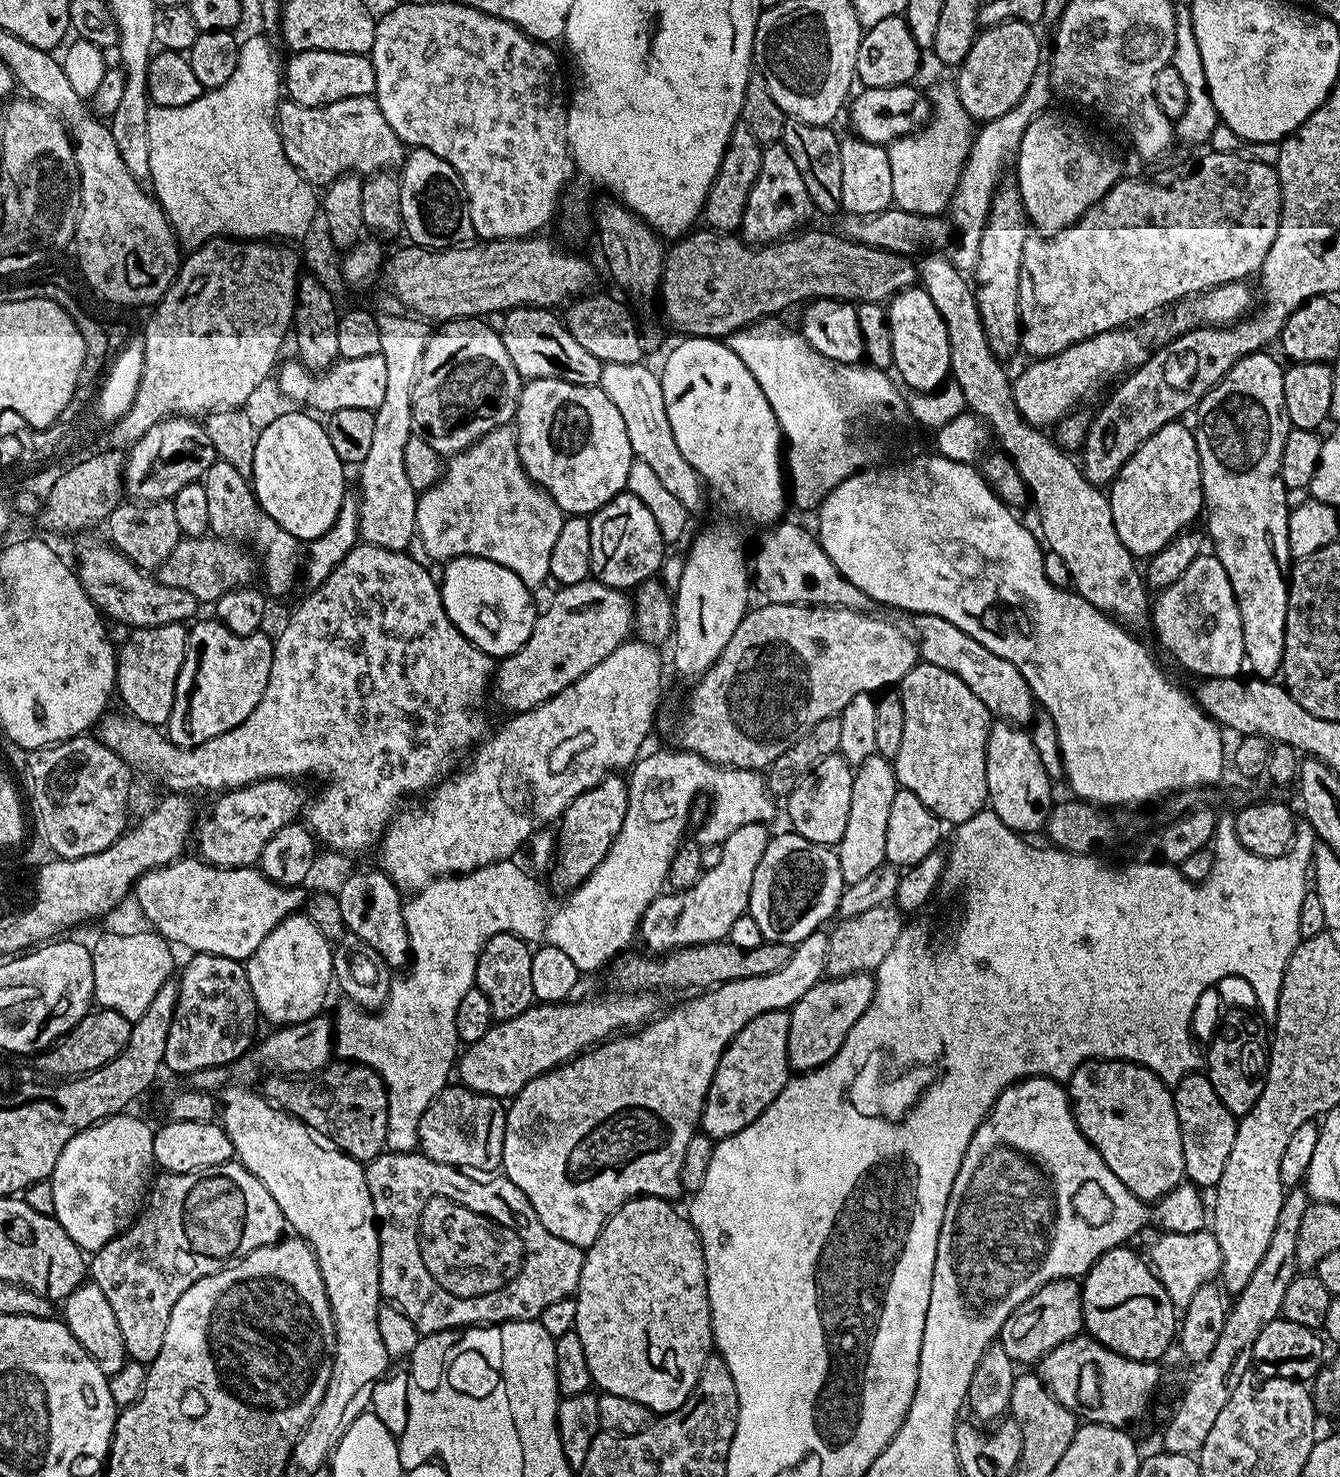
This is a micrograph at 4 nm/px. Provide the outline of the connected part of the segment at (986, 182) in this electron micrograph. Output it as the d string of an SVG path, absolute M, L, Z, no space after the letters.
M1038 74L1030 78L1030 86L1026 86L1026 94L1006 114L989 120L979 125L972 141L972 149L968 155L968 163L964 166L964 175L960 178L960 184L954 190L950 205L950 223L953 229L958 230L956 244L956 256L954 260L961 269L968 270L975 265L978 242L982 242L982 230L986 226L986 218L990 214L990 202L996 193L996 187L1000 185L1005 175L1004 163L1011 161L1016 155L1016 149L1022 142L1022 134L1026 134L1026 126L1034 122L1043 112L1049 111L1048 104L1054 100L1052 90L1052 78L1048 74Z

